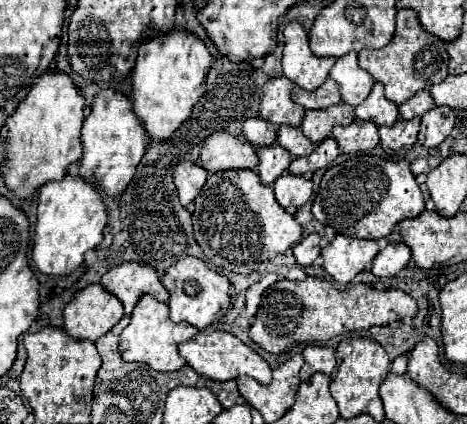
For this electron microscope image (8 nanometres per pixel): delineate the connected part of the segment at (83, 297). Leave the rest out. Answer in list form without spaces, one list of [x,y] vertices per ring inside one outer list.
[[[89,285],[65,307],[65,333],[73,339],[97,341],[123,317],[123,305],[101,285]]]

